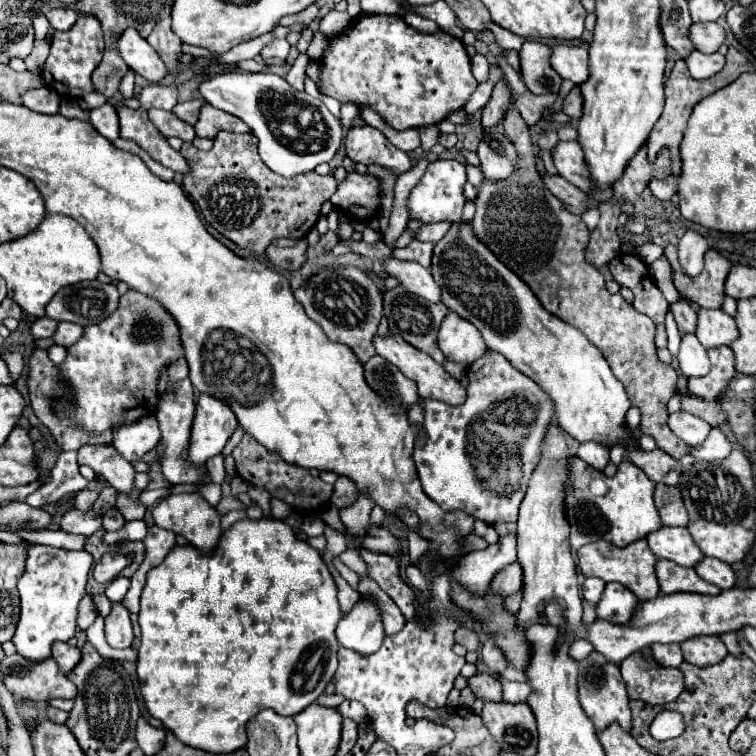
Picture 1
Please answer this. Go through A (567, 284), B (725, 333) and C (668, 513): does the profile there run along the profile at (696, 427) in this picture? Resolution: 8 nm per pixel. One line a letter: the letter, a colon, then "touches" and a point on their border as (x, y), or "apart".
A: touches (673, 432)
B: apart
C: apart

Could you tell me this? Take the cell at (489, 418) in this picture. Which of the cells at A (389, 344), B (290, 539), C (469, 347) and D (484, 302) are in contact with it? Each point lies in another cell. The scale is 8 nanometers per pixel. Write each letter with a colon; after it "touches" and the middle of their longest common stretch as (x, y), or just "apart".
A: touches (447, 402)
B: apart
C: touches (476, 358)
D: touches (528, 377)

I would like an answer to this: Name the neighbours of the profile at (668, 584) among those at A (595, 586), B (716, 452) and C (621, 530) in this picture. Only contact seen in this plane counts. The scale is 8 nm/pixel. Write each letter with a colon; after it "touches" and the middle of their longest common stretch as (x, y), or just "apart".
A: apart
B: apart
C: apart

